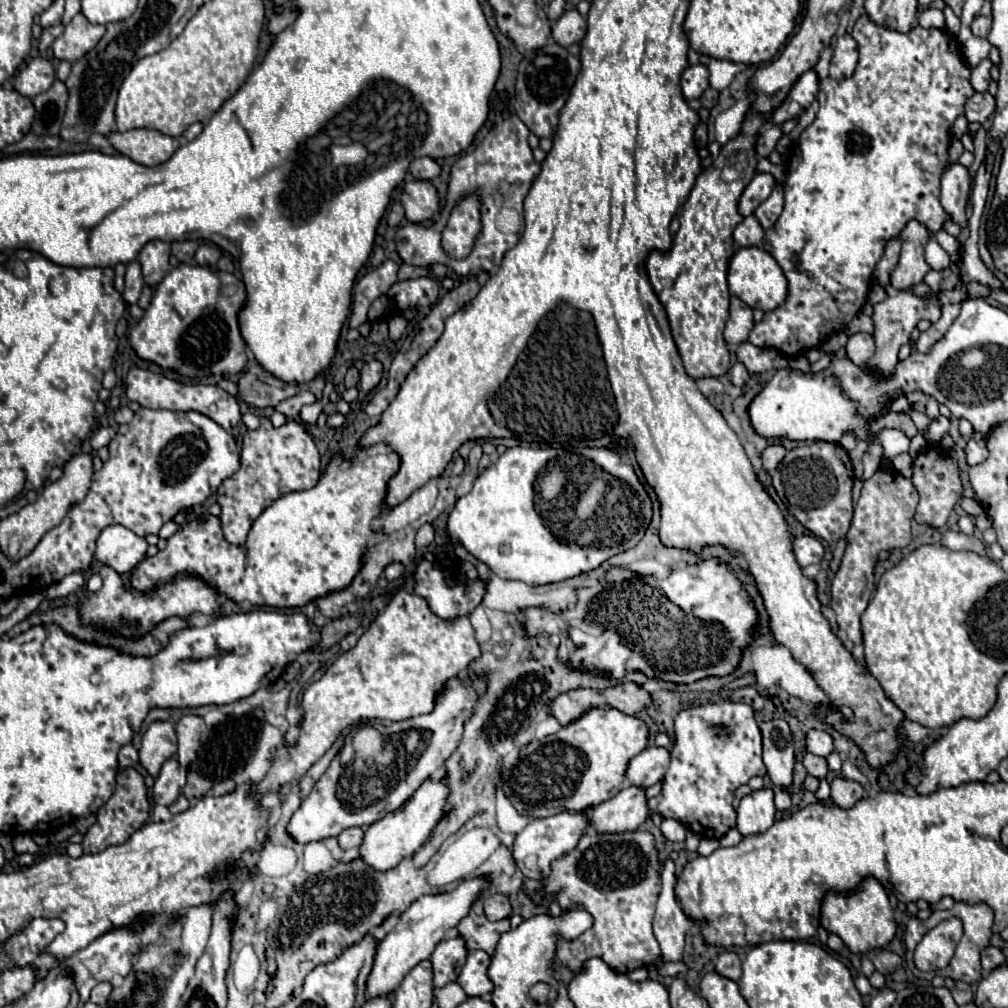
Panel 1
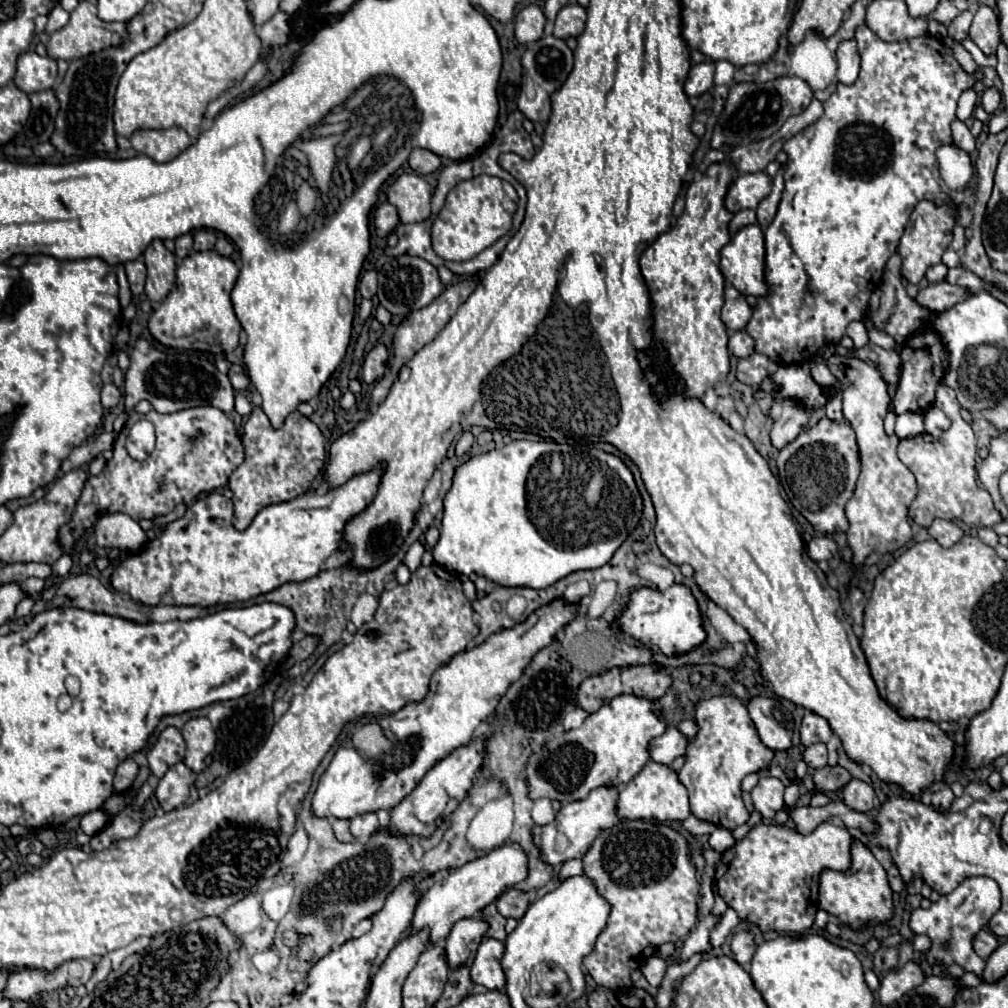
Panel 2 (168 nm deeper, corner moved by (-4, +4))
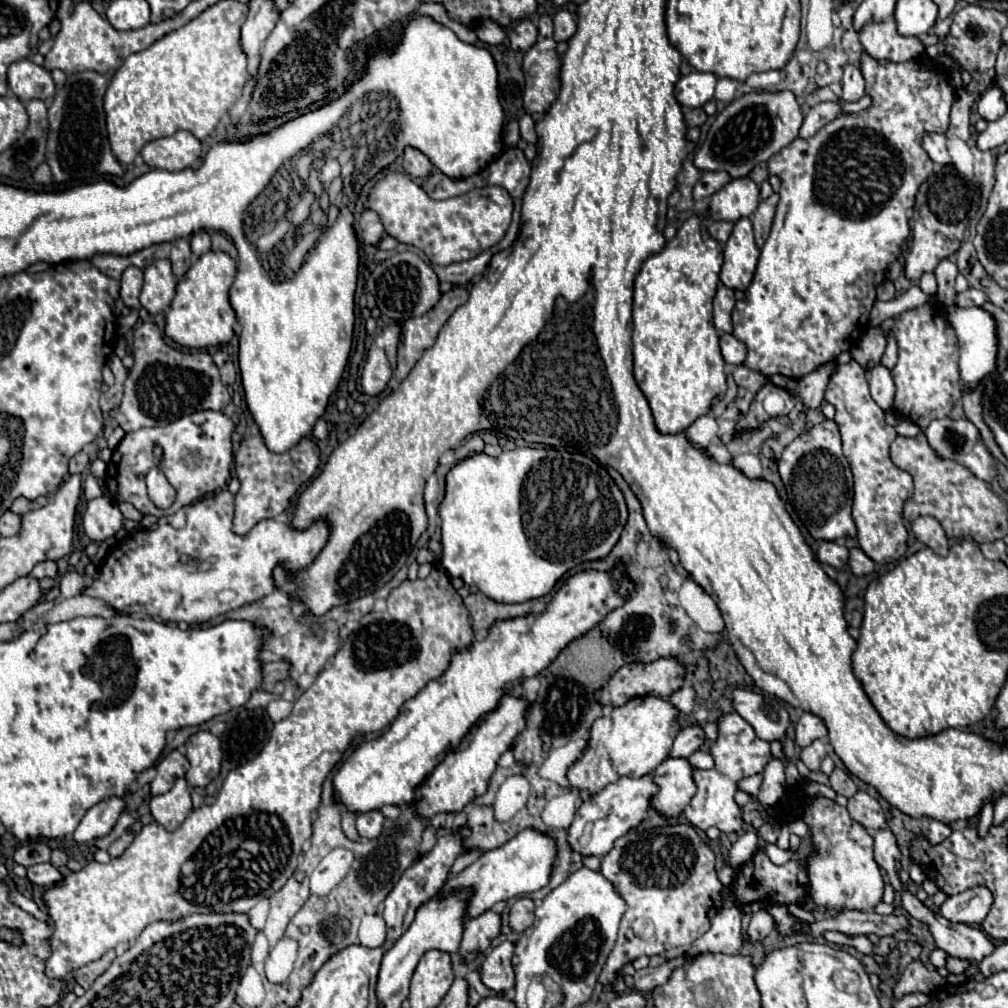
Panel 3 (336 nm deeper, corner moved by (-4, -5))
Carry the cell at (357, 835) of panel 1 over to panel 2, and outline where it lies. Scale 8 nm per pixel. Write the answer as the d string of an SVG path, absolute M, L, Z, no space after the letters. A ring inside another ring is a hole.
M365 813L351 819L351 835L359 841L369 839L377 829L379 829L379 821L375 813Z

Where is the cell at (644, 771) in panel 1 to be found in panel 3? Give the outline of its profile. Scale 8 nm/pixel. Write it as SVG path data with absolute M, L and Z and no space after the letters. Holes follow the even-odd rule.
M691 724L687 728L683 728L671 748L671 756L673 758L687 758L691 756L695 750L699 750L705 742L705 732L699 724Z

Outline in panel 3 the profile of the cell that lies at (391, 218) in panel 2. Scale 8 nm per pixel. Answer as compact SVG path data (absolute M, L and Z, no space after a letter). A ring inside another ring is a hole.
M363 210L361 216L359 216L359 234L361 234L361 240L365 244L379 244L379 240L385 236L385 230L383 230L383 224L379 220L379 216L373 212L373 210Z

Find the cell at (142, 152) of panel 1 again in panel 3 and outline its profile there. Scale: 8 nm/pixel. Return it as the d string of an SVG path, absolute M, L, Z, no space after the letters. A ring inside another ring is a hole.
M179 130L173 136L159 138L145 144L141 156L151 168L185 170L195 164L201 152L203 152L203 146L191 132Z

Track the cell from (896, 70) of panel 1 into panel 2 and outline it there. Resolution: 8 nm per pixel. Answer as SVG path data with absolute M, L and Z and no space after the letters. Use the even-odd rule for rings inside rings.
M859 25L857 31L855 31L855 41L857 41L857 47L859 47L859 53L861 53L861 73L859 73L857 81L851 83L851 85L837 83L837 89L833 91L833 95L823 103L823 107L825 107L823 117L819 121L815 121L813 125L805 127L801 133L793 135L783 145L783 151L789 155L787 171L785 171L785 193L782 194L781 203L779 203L773 223L765 231L765 281L769 285L769 295L759 297L757 307L753 307L753 317L745 327L745 331L755 341L755 351L767 355L775 363L787 363L789 365L789 363L809 361L811 357L817 355L817 351L823 345L837 343L845 335L845 329L851 321L865 319L869 297L881 283L885 263L897 251L899 239L905 231L905 225L909 221L909 215L911 215L913 207L923 199L933 201L937 205L955 203L953 197L949 193L945 193L939 185L939 163L937 163L935 151L941 145L951 145L953 143L951 123L955 121L957 101L959 101L963 91L975 87L977 81L983 81L983 73L979 69L975 73L963 71L959 61L953 57L951 47L947 47L941 39L931 37L931 35L921 35L921 37L915 37L915 39L903 39L903 41L889 43L889 41L881 41L881 37L877 37L877 33L873 33L867 25Z

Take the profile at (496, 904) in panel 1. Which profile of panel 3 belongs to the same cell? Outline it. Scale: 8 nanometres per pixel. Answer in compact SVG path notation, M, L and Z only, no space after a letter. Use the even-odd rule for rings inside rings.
M519 898L515 904L513 904L513 908L511 908L511 912L509 912L509 924L511 924L511 928L515 930L515 932L523 932L523 930L527 930L531 924L533 924L533 912L535 912L535 904L533 904L533 900L531 898Z

